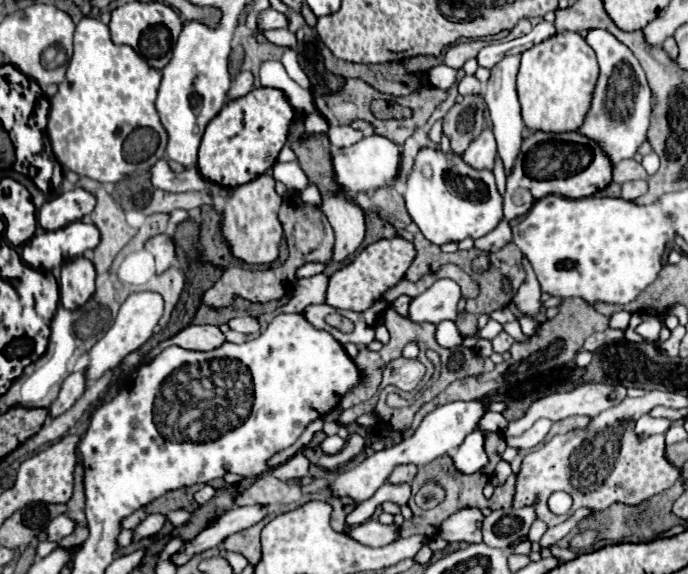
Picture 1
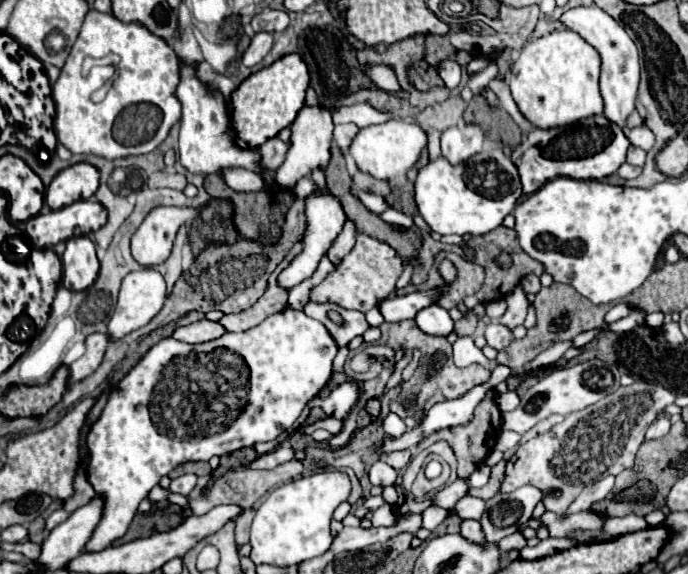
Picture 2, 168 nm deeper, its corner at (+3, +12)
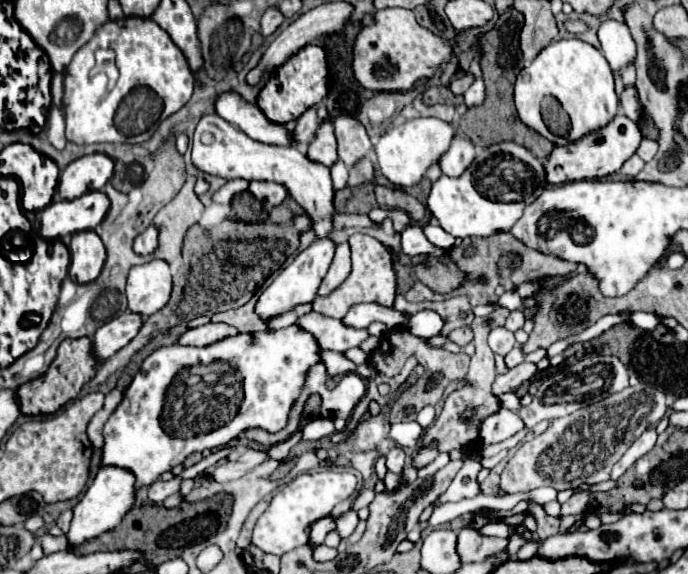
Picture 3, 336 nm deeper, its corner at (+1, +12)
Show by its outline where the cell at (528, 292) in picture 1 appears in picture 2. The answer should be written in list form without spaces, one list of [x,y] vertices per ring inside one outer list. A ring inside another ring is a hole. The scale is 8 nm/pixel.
[[[521,286],[513,288],[513,292],[509,292],[507,296],[507,312],[501,316],[501,324],[507,326],[507,328],[515,328],[515,326],[521,326],[525,316],[527,316],[527,308],[529,308],[529,302],[525,298],[525,292]]]

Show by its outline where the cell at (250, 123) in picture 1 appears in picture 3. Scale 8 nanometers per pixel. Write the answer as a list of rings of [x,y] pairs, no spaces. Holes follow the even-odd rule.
[[[305,46],[295,56],[291,56],[285,64],[275,68],[257,94],[257,106],[263,110],[267,120],[273,124],[287,124],[289,120],[297,120],[305,110],[313,108],[327,96],[327,62],[325,52],[319,46]]]

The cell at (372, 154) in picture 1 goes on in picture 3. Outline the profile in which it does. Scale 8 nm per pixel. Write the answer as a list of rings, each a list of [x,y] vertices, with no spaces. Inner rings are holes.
[[[415,118],[415,120],[407,120],[401,126],[393,126],[389,128],[379,142],[373,146],[375,156],[377,156],[377,164],[381,174],[393,182],[395,186],[413,186],[417,184],[427,168],[437,162],[441,158],[441,154],[449,148],[451,138],[455,136],[455,126],[439,120],[439,118]]]

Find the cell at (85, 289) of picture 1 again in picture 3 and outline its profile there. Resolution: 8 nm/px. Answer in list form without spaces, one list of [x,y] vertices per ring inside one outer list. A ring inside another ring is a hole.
[[[93,230],[77,232],[71,238],[69,278],[77,284],[93,282],[105,264],[105,246]]]

